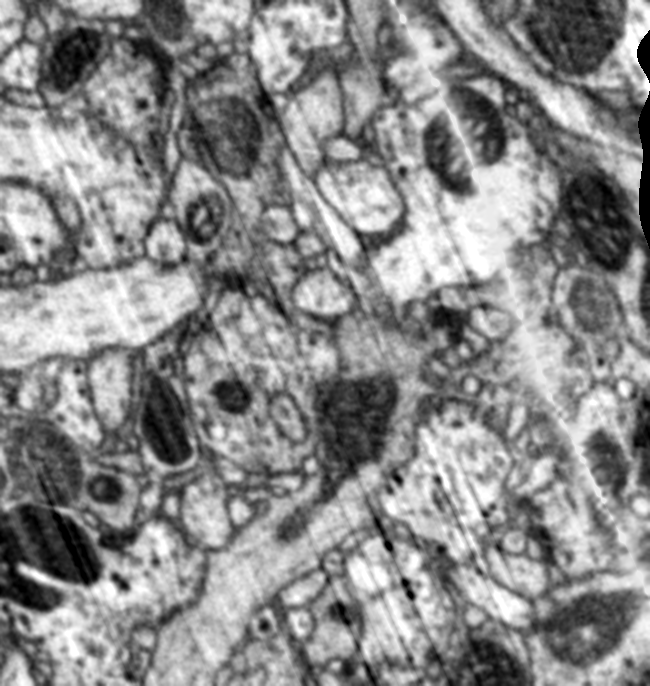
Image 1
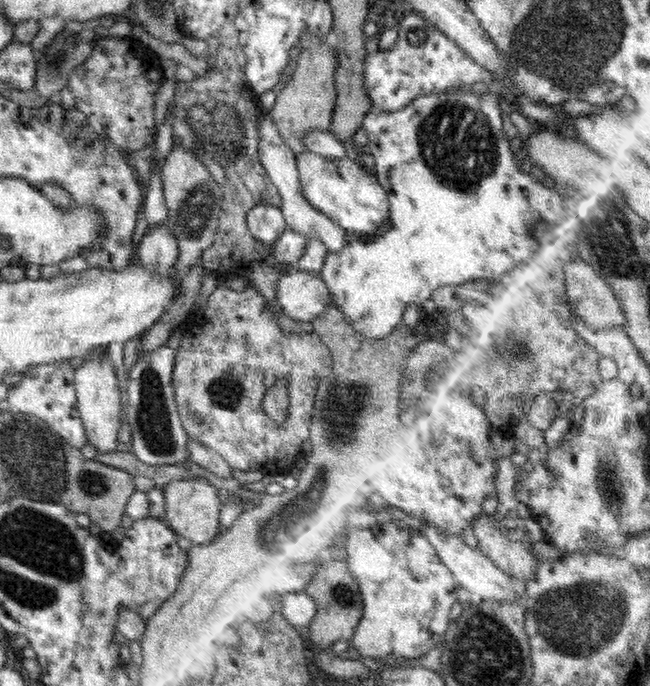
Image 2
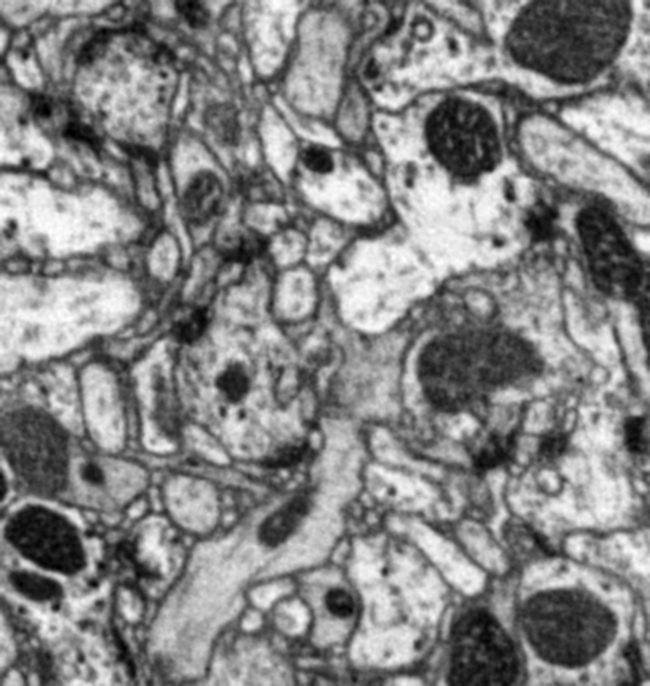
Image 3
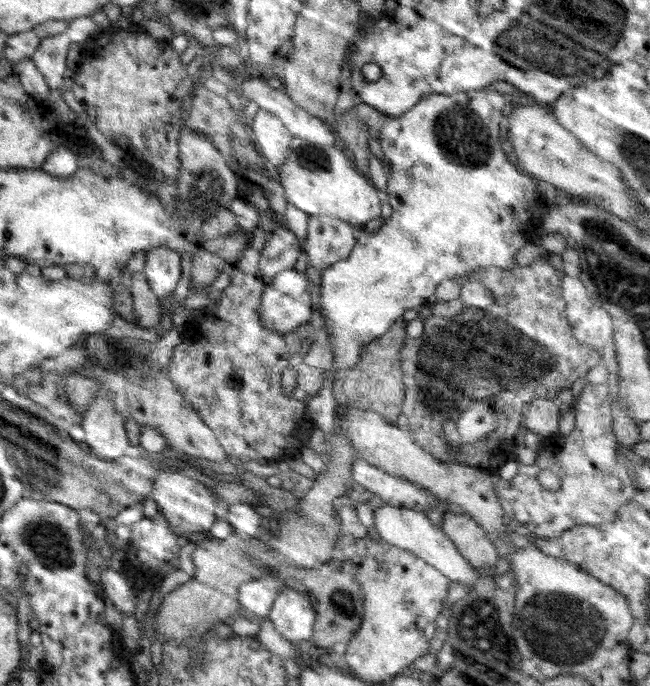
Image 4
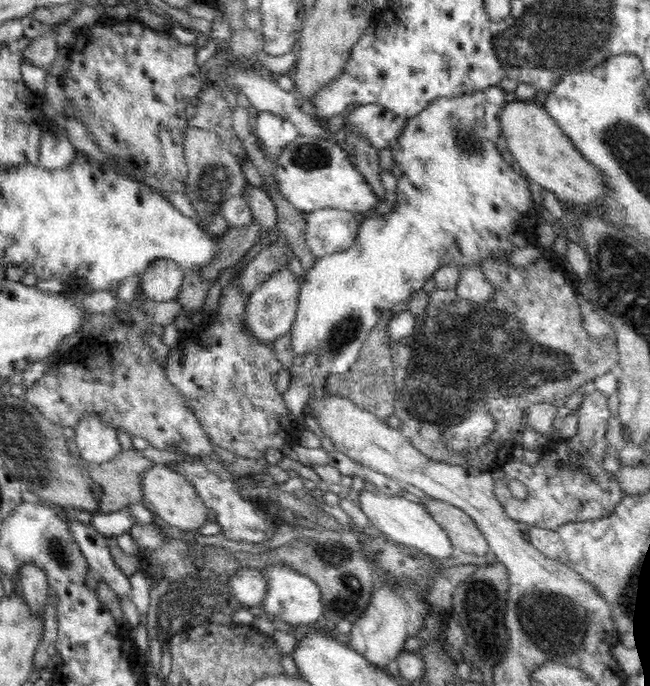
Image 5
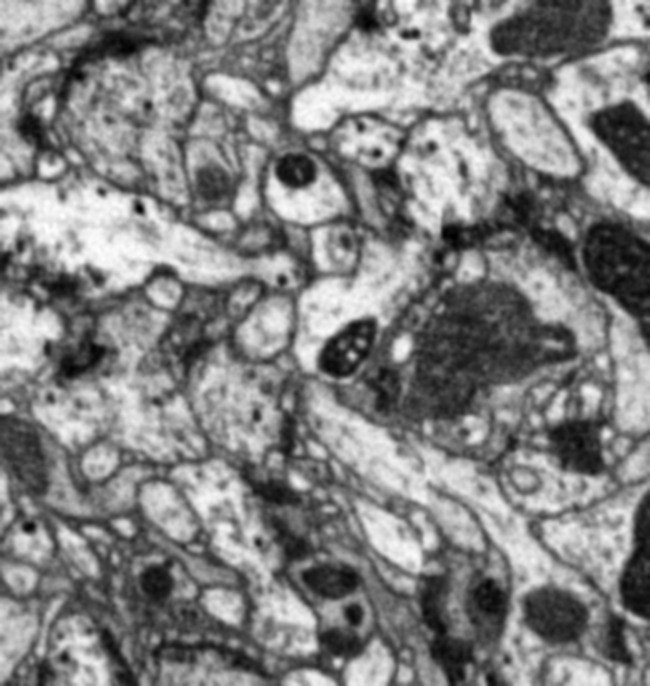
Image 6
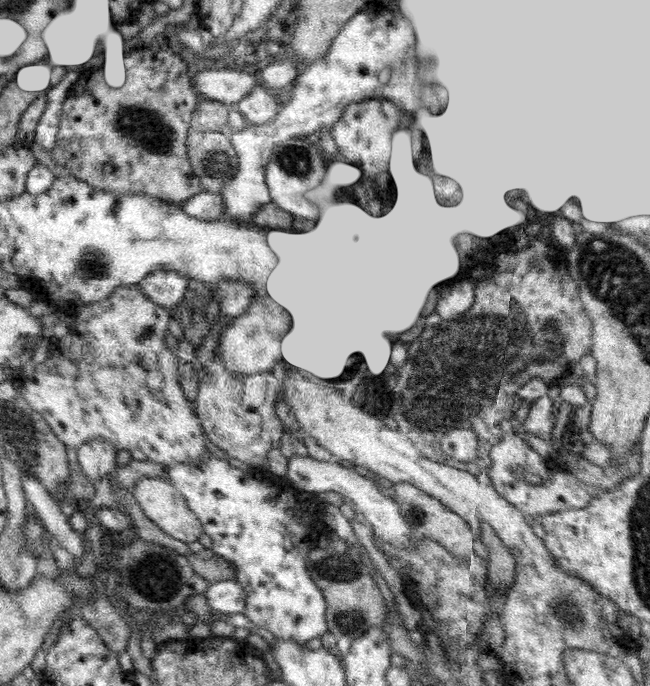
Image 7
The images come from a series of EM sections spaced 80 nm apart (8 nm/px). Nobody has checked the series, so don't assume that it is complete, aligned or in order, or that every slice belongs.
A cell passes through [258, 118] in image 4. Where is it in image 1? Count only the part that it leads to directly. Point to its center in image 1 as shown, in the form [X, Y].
[311, 213]

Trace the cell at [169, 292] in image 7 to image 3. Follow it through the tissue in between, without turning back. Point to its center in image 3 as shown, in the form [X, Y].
[163, 257]

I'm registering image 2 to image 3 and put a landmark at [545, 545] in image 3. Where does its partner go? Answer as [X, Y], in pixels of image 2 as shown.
[550, 539]

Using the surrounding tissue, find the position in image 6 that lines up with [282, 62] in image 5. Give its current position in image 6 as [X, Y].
[270, 69]

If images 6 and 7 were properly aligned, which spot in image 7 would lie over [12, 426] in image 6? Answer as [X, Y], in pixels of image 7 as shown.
[9, 409]

